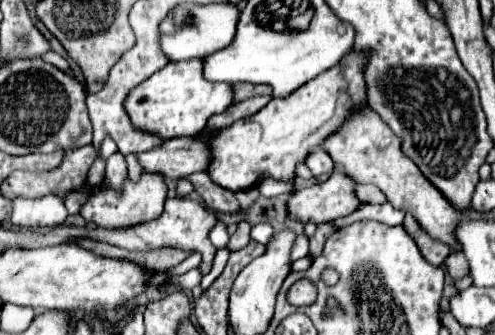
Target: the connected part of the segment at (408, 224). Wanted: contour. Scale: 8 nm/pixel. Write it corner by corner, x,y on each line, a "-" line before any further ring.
406,214
406,218
404,218
404,228
410,232
410,236
414,236
414,240
416,240
422,256
424,256
432,266
440,266
440,264
446,260
446,256
452,252
452,248
450,248
448,244
442,244
440,240
428,236
428,234
420,228
420,224
418,224
410,214

